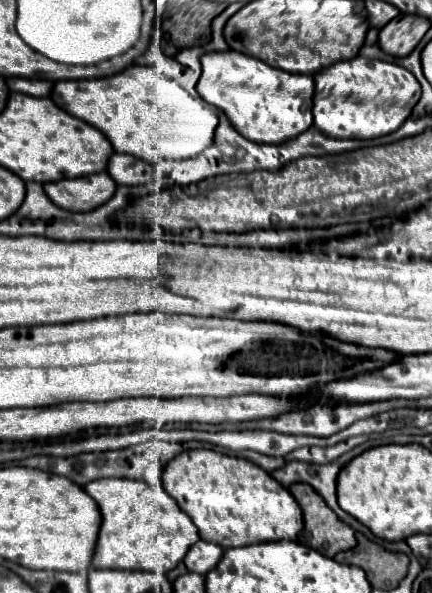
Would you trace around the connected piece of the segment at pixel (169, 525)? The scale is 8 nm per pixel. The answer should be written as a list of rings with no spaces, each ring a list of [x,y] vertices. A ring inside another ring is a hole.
[[[99,479],[85,485],[85,491],[99,503],[103,523],[93,555],[93,567],[97,569],[137,569],[137,571],[153,571],[153,573],[167,573],[183,561],[189,547],[199,541],[199,529],[195,523],[179,509],[179,505],[167,495],[161,483],[149,485],[147,481],[131,481],[131,479]]]

